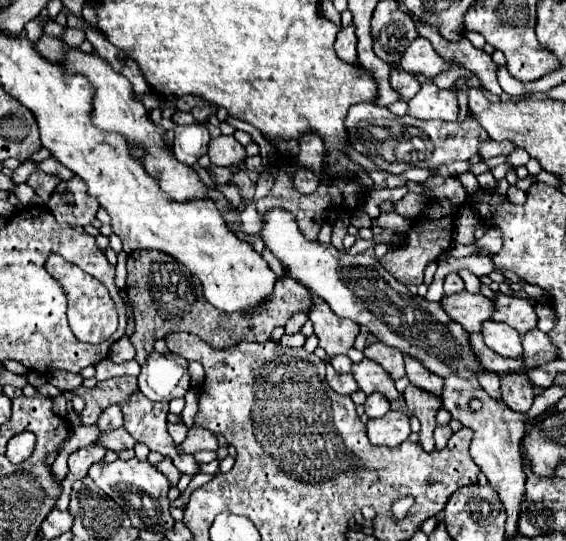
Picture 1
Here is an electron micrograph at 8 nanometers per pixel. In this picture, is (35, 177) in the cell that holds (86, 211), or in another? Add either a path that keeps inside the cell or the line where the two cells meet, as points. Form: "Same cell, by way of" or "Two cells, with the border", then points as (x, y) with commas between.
Two cells, with the border (45, 205), (48, 203), (49, 197), (52, 195), (52, 192), (54, 192), (56, 186), (61, 182), (61, 180)

